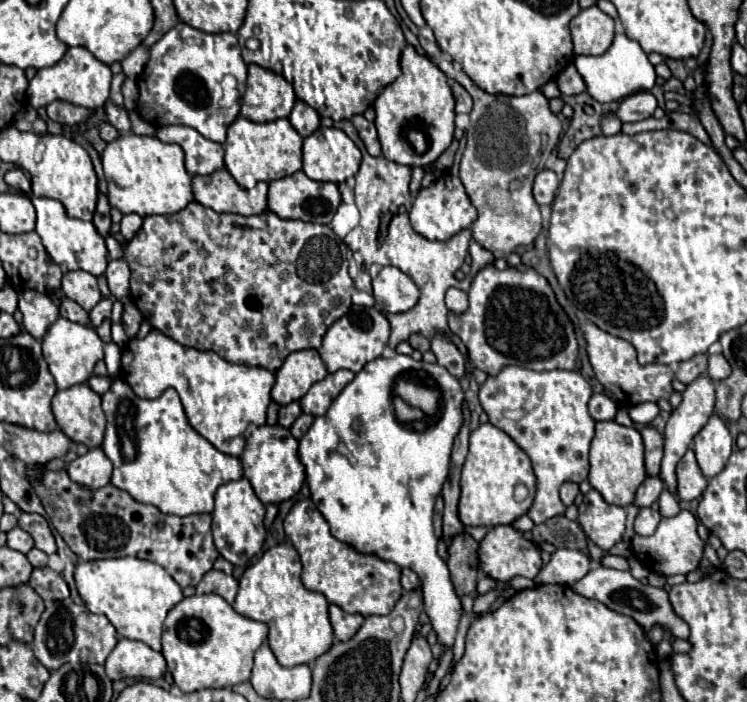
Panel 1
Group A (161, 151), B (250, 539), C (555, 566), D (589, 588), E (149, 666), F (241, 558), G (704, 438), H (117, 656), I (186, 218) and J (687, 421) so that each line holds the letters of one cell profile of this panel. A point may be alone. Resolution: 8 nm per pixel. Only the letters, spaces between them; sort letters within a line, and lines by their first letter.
A
B F
C
D
E H
G
I
J

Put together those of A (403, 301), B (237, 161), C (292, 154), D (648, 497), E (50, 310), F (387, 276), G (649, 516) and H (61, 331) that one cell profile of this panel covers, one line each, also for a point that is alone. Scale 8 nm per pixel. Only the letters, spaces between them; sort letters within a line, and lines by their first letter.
A F
B C
D
E
G
H

